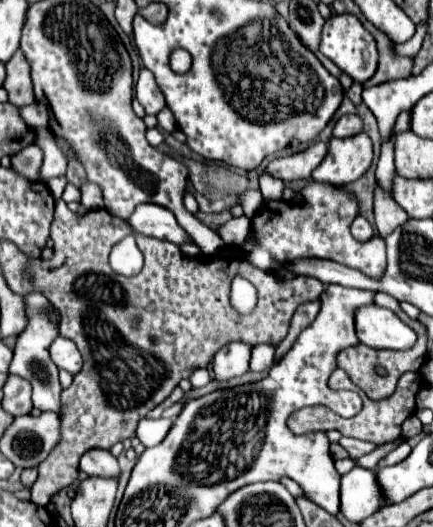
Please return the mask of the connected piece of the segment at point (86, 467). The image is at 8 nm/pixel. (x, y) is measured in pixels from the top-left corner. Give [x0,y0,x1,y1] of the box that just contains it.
[80,449,118,477]

